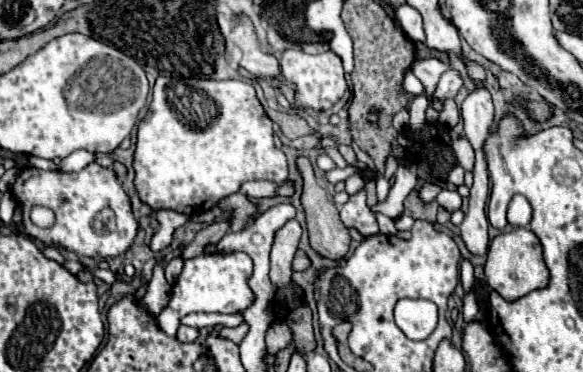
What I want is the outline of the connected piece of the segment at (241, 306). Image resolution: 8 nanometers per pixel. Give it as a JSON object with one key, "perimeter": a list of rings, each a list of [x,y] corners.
{"perimeter":[[[242,252],[234,254],[202,254],[198,258],[186,260],[184,270],[178,276],[176,284],[170,292],[170,302],[158,314],[158,324],[168,336],[176,336],[180,326],[180,318],[192,312],[220,312],[220,314],[236,314],[244,312],[254,304],[254,292],[248,286],[248,278],[252,276],[252,260]]]}

